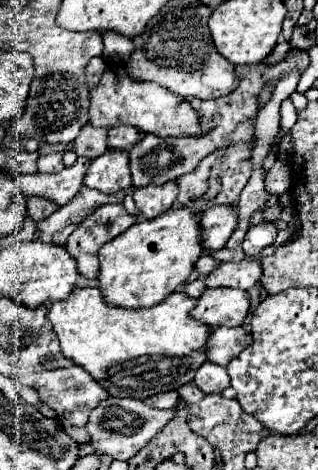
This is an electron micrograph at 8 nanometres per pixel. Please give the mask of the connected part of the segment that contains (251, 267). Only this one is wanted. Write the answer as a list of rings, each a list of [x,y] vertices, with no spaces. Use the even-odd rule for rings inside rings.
[[[270,245],[260,252],[258,260],[244,260],[238,264],[220,264],[214,272],[206,276],[208,288],[244,288],[250,290],[262,276],[261,258],[270,256],[276,247]]]

